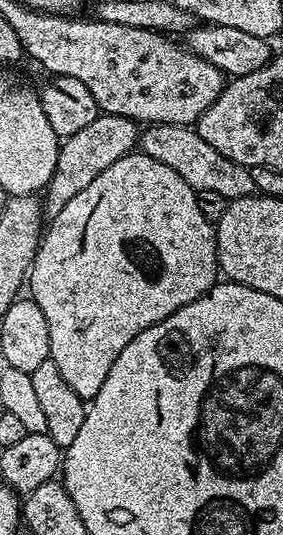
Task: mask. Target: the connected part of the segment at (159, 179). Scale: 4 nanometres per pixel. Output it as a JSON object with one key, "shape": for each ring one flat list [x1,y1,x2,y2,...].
{"shape":[[141,152,125,154,120,160,116,160,116,164,104,168,104,172,100,172,100,176,96,176,96,180,92,180,92,184,84,188,84,192,76,192,76,196,72,196,72,200,64,204,60,216,49,219,39,241,34,263,30,265,28,294,36,304,40,304,40,312,44,312,44,320,48,320,50,361,56,364,56,368,60,368,60,376,64,376,68,388,72,388,76,396,83,400,94,398,96,392,100,392,100,384,104,384,108,376,108,368,116,364,116,356,120,356,120,352,124,352,124,348,128,348,128,344,132,344,132,340,136,340,136,336,140,336,144,328,152,328,152,324,160,324,160,320,172,316,172,312,176,312,184,304,192,304,192,300,209,292,219,281,215,229,215,223,208,221,204,212,200,212,198,195,184,182,183,177,159,160]]}

